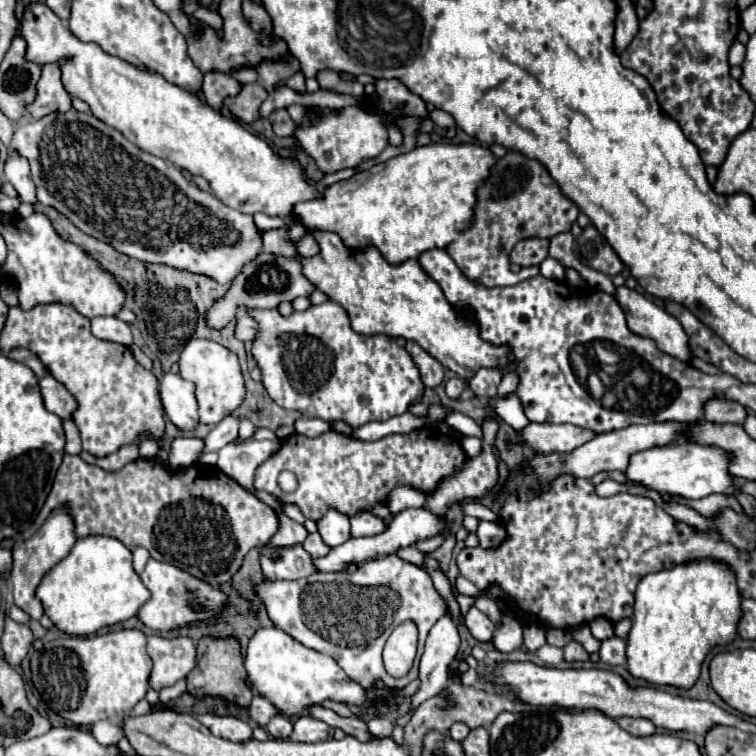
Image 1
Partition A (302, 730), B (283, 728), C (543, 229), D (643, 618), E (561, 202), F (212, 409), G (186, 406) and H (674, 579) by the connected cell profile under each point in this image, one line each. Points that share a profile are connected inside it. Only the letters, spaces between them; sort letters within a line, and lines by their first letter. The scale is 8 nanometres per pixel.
A
B
C E
D H
F
G

